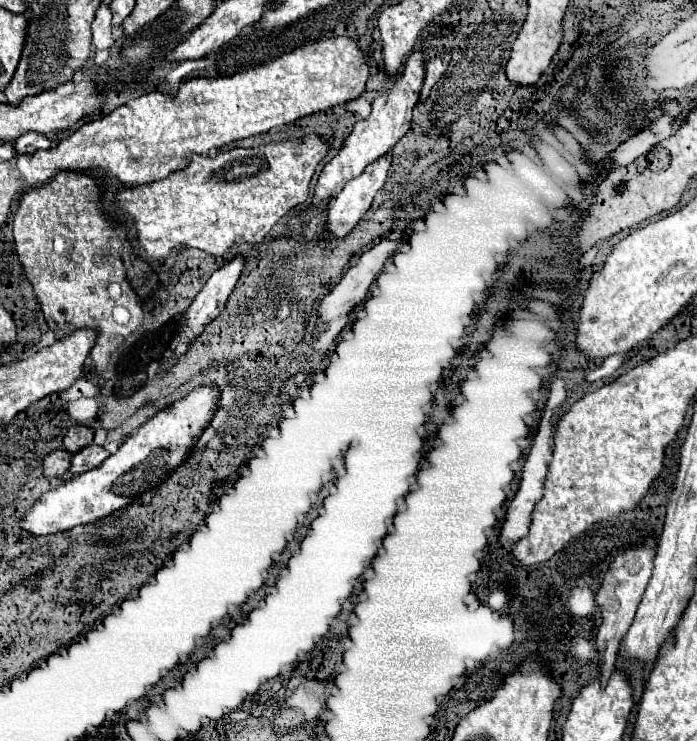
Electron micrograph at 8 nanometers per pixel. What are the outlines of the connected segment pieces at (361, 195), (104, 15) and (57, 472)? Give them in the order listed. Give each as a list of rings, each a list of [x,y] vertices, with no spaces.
[[[388,151],[382,159],[372,163],[358,179],[352,179],[344,185],[344,189],[336,195],[328,209],[326,233],[334,239],[348,235],[356,223],[370,209],[376,191],[386,181],[386,171],[392,161],[392,151]]]
[[[100,5],[100,9],[96,11],[96,19],[92,23],[92,43],[96,49],[110,49],[114,45],[112,39],[112,13],[108,5]]]
[[[56,449],[44,459],[44,475],[48,479],[62,477],[68,471],[70,463],[72,463],[72,455],[66,449]]]

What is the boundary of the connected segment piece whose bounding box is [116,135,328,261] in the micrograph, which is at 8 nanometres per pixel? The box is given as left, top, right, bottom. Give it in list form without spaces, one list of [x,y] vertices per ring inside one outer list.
[[[306,135],[298,141],[268,143],[254,149],[232,149],[216,157],[192,155],[188,167],[174,171],[166,179],[124,189],[116,195],[120,211],[134,219],[140,247],[148,253],[150,261],[164,261],[178,245],[202,249],[210,255],[224,255],[234,243],[258,243],[272,225],[300,203],[306,203],[310,193],[310,177],[316,165],[326,157],[328,145],[318,135]]]

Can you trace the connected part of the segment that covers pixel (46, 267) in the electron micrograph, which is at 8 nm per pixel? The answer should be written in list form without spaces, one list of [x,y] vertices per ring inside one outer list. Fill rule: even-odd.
[[[66,171],[56,175],[48,185],[36,187],[20,199],[20,207],[14,217],[14,241],[24,275],[32,283],[48,329],[54,331],[56,339],[68,337],[78,329],[98,329],[90,359],[94,363],[94,373],[102,375],[108,367],[110,355],[142,325],[144,319],[140,301],[128,283],[128,267],[134,267],[134,271],[138,267],[142,273],[150,273],[150,267],[146,261],[136,257],[136,253],[132,253],[129,238],[128,242],[124,242],[124,233],[114,229],[112,223],[102,217],[102,211],[98,209],[98,197],[100,189],[90,177]]]

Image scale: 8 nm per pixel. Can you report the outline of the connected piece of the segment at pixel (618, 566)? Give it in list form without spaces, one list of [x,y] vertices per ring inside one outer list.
[[[646,539],[644,545],[640,545],[638,549],[628,549],[626,553],[618,555],[608,573],[604,575],[604,581],[602,581],[602,587],[596,595],[596,601],[598,605],[602,607],[602,627],[598,631],[598,639],[596,639],[596,649],[598,649],[598,655],[600,655],[600,663],[598,663],[598,681],[600,685],[604,687],[608,683],[608,677],[612,675],[614,671],[614,665],[616,665],[616,655],[618,655],[618,647],[624,639],[624,635],[628,633],[628,627],[632,625],[632,619],[634,619],[634,613],[636,613],[636,607],[642,599],[642,593],[648,585],[648,579],[652,575],[652,559],[654,559],[654,539]]]

